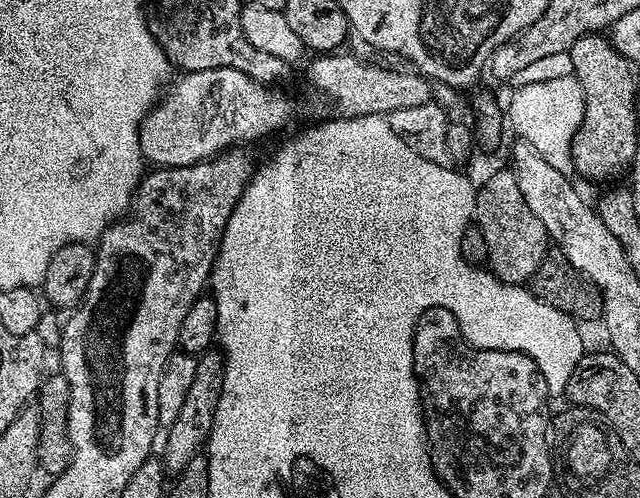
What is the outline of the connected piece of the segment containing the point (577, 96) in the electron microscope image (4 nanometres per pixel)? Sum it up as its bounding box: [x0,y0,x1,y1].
[505,74,584,175]

